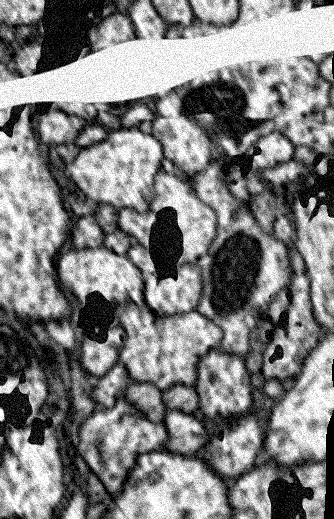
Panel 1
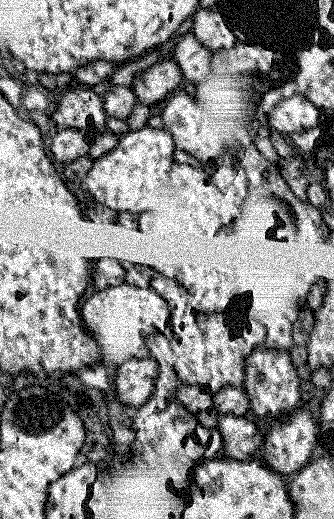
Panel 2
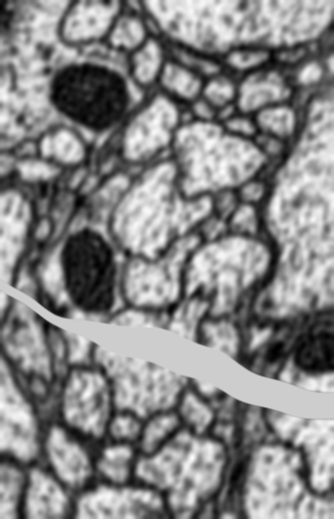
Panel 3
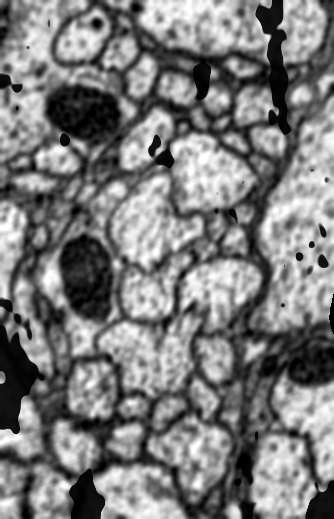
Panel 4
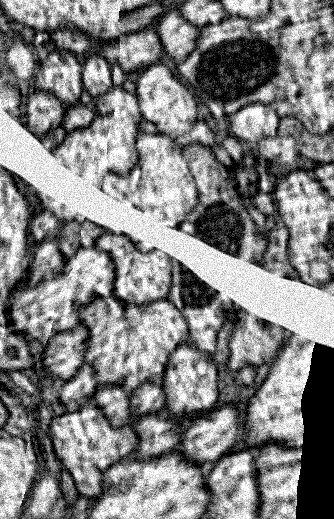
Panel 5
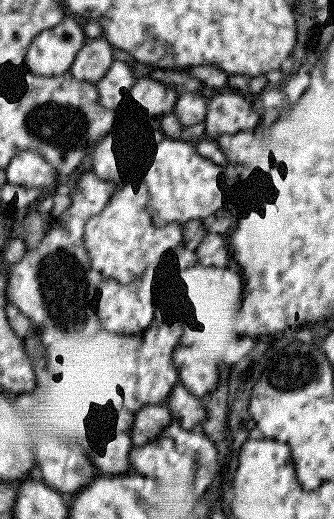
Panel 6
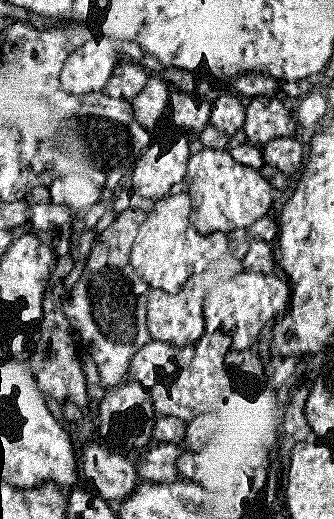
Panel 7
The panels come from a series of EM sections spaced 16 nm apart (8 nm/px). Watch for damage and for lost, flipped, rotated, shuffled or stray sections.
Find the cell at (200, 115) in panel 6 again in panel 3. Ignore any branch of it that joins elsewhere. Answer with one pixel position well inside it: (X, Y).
(218, 90)

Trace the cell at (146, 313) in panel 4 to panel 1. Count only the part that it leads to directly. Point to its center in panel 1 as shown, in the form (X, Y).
(177, 293)

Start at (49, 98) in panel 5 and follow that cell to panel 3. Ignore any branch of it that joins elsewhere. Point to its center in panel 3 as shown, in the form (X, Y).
(278, 120)

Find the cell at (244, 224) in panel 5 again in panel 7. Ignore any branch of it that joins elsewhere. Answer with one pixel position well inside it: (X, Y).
(106, 305)

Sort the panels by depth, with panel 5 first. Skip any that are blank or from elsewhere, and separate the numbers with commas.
5, 7, 3, 4, 2, 1, 6

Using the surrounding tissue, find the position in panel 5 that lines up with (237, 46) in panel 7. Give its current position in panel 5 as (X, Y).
(86, 5)

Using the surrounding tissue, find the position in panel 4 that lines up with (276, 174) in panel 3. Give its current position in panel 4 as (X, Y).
(267, 196)

